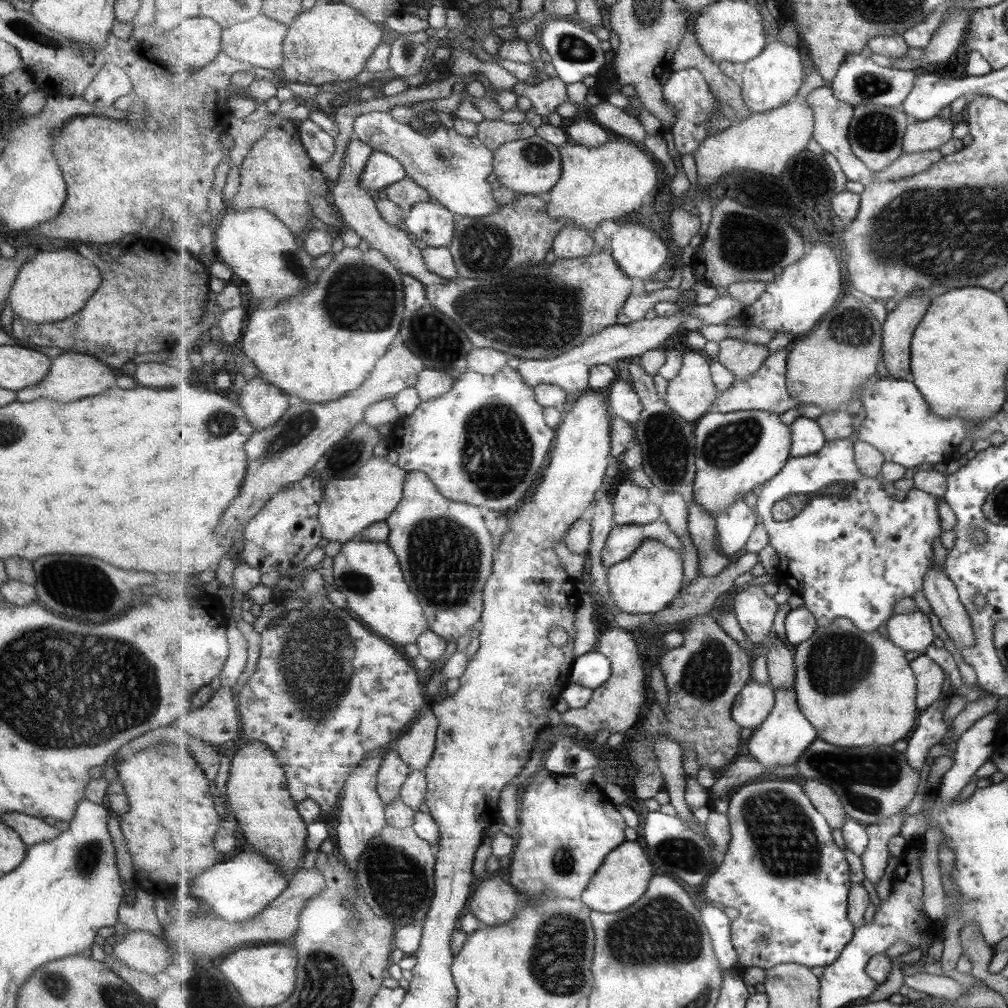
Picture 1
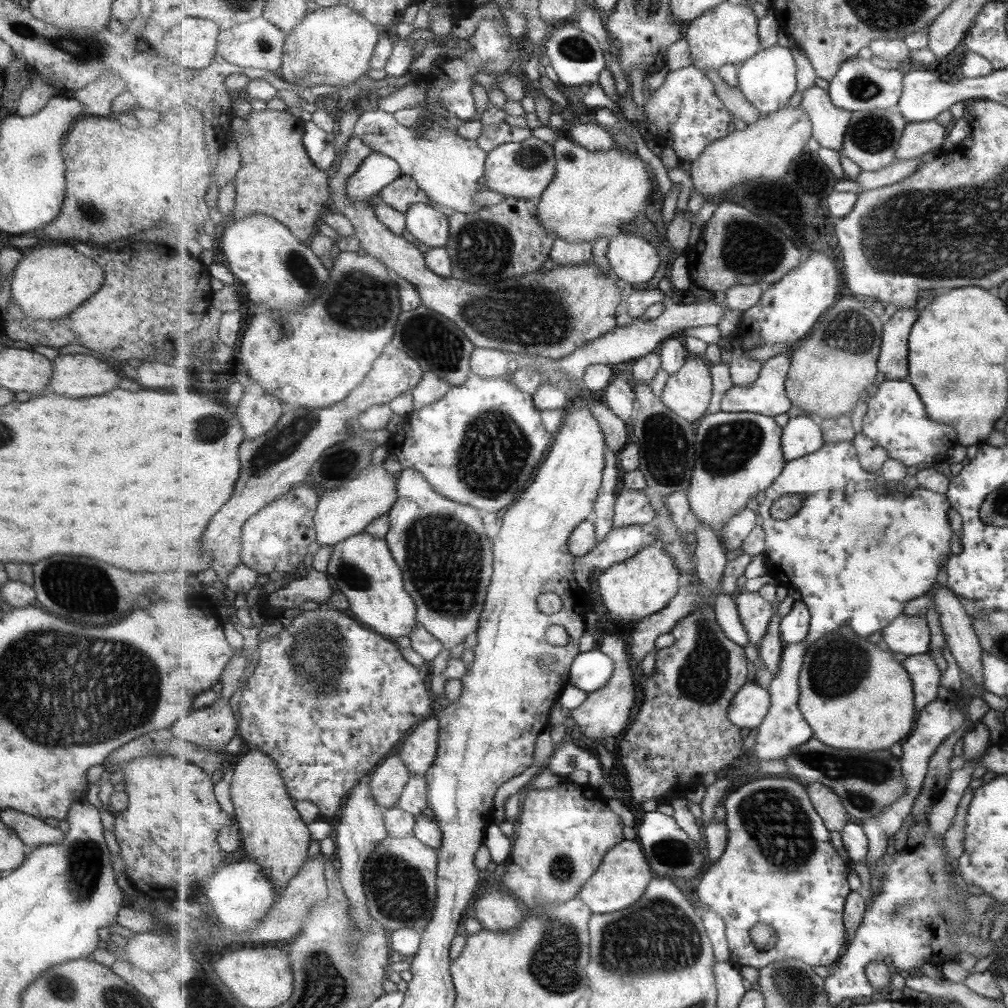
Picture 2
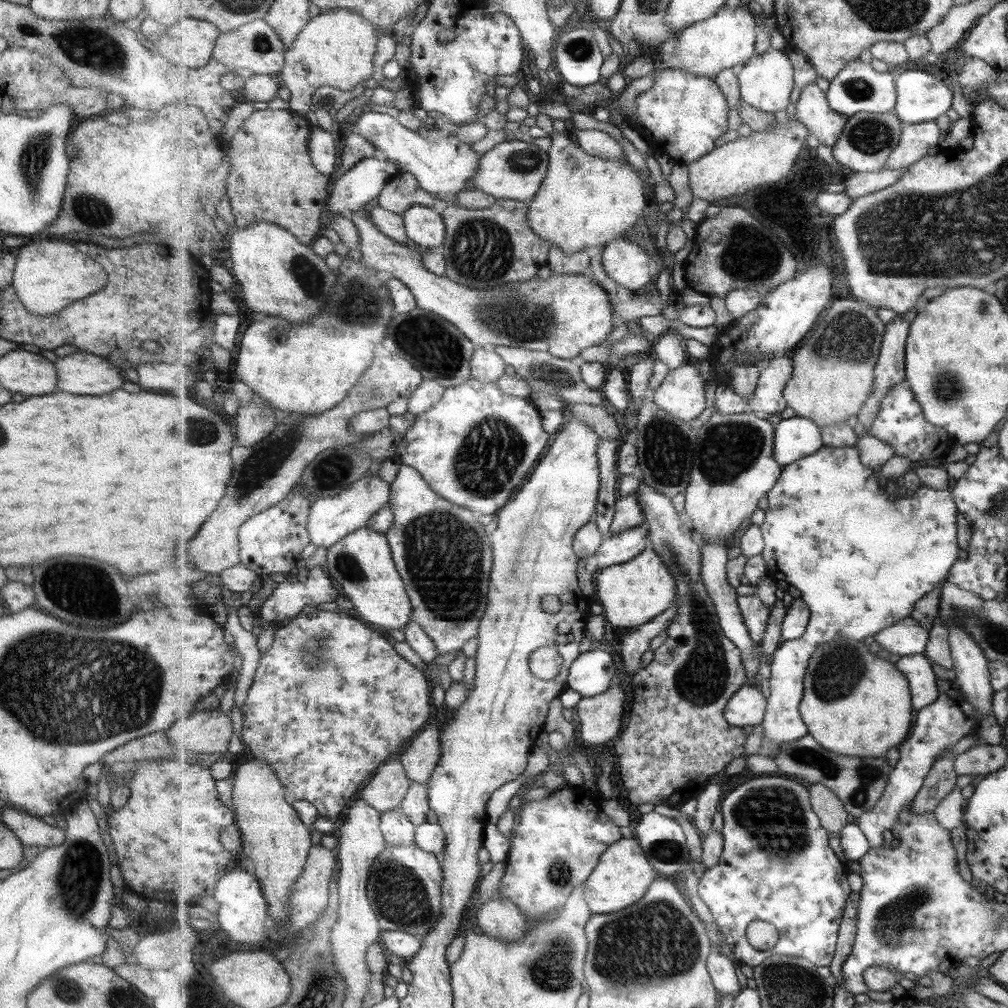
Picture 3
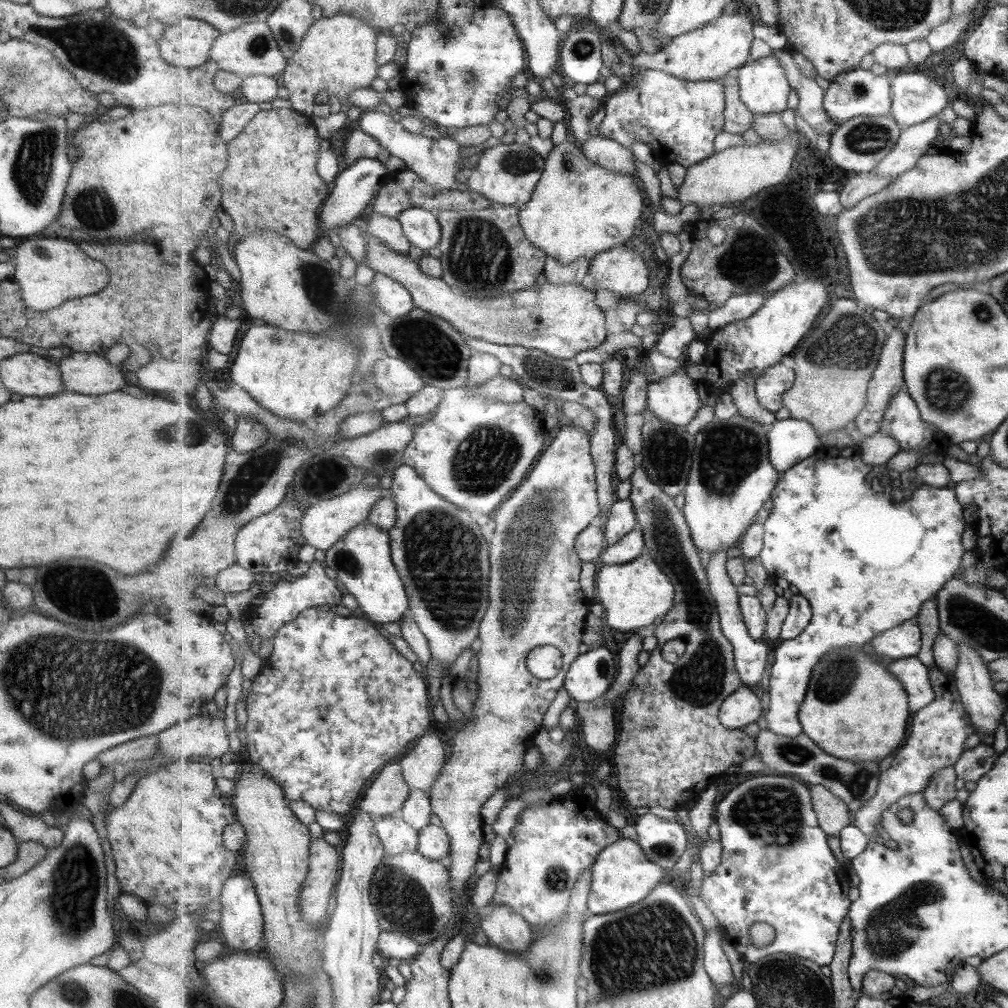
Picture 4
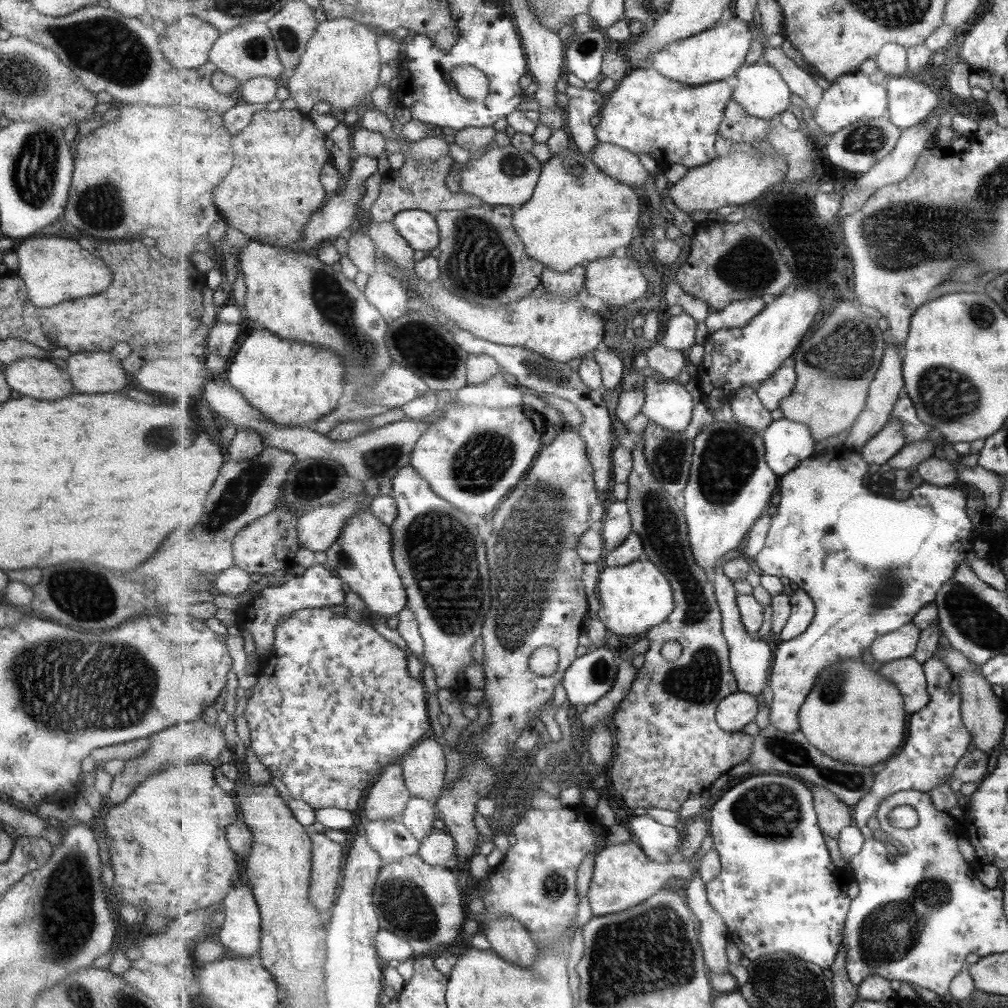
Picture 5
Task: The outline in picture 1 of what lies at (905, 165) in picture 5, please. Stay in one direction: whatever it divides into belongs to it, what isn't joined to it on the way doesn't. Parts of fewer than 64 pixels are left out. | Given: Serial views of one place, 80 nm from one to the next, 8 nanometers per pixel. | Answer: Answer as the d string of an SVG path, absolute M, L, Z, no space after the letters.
M936 117L927 121L911 121L904 137L904 155L938 150L955 136L951 120Z

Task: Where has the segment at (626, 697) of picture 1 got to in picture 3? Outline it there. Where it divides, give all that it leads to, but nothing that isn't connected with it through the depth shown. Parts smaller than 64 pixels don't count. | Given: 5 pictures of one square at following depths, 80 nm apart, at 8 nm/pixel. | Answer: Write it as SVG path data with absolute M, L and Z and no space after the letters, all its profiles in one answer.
M616 678L607 692L599 697L583 697L582 702L579 702L576 713L580 720L580 736L587 746L616 741L622 734L627 694L619 682Z

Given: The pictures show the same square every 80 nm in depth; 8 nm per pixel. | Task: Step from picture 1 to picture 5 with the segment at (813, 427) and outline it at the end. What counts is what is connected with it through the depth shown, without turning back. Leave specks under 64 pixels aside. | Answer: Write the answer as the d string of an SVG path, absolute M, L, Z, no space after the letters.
M784 416L774 420L762 437L768 465L781 477L814 454L816 442L811 429L806 424L787 420Z

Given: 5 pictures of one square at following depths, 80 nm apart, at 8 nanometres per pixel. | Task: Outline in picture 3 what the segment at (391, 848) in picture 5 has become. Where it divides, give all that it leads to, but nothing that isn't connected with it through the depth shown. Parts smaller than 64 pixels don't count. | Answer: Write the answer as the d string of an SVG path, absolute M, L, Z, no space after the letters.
M401 810L383 812L380 819L380 827L388 845L407 847L416 842L416 826Z

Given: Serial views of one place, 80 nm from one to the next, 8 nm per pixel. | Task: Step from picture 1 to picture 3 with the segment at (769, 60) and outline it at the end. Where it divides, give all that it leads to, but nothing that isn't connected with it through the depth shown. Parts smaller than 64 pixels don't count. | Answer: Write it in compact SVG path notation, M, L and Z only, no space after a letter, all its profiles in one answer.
M769 49L765 54L755 55L737 72L740 81L740 96L745 103L758 110L781 115L792 102L794 92L795 69L790 56L779 49Z

